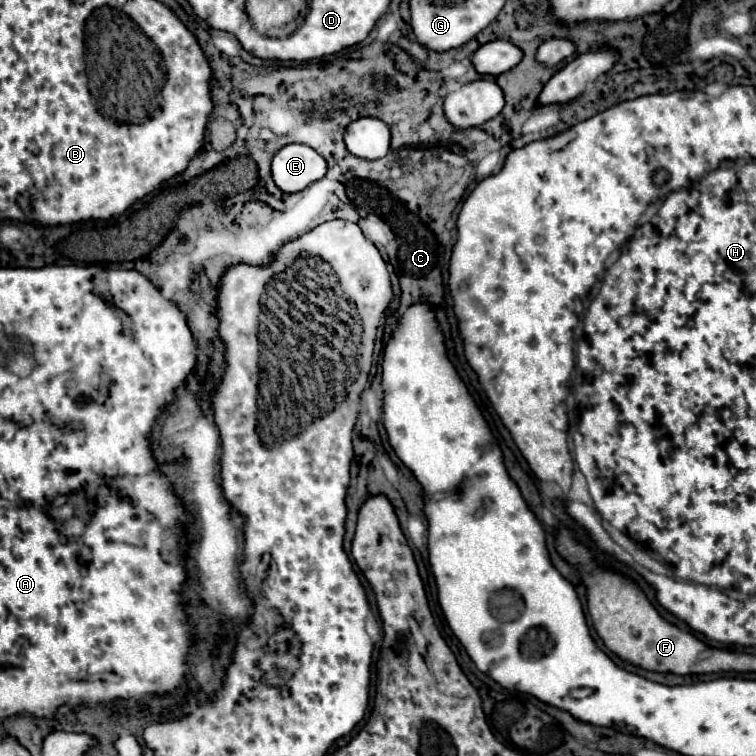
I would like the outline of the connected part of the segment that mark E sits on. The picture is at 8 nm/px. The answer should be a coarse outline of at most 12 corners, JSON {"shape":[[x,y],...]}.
{"shape":[[285,145],[271,163],[285,193],[303,191],[327,171],[309,145]]}

